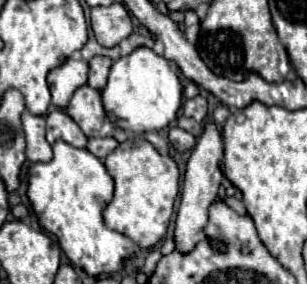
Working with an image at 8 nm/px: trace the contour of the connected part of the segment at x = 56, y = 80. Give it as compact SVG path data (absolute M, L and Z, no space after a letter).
M66 59L62 65L54 67L46 81L52 93L52 105L64 109L72 97L72 93L86 85L86 77L88 77L88 63L84 59L74 61L74 59Z

